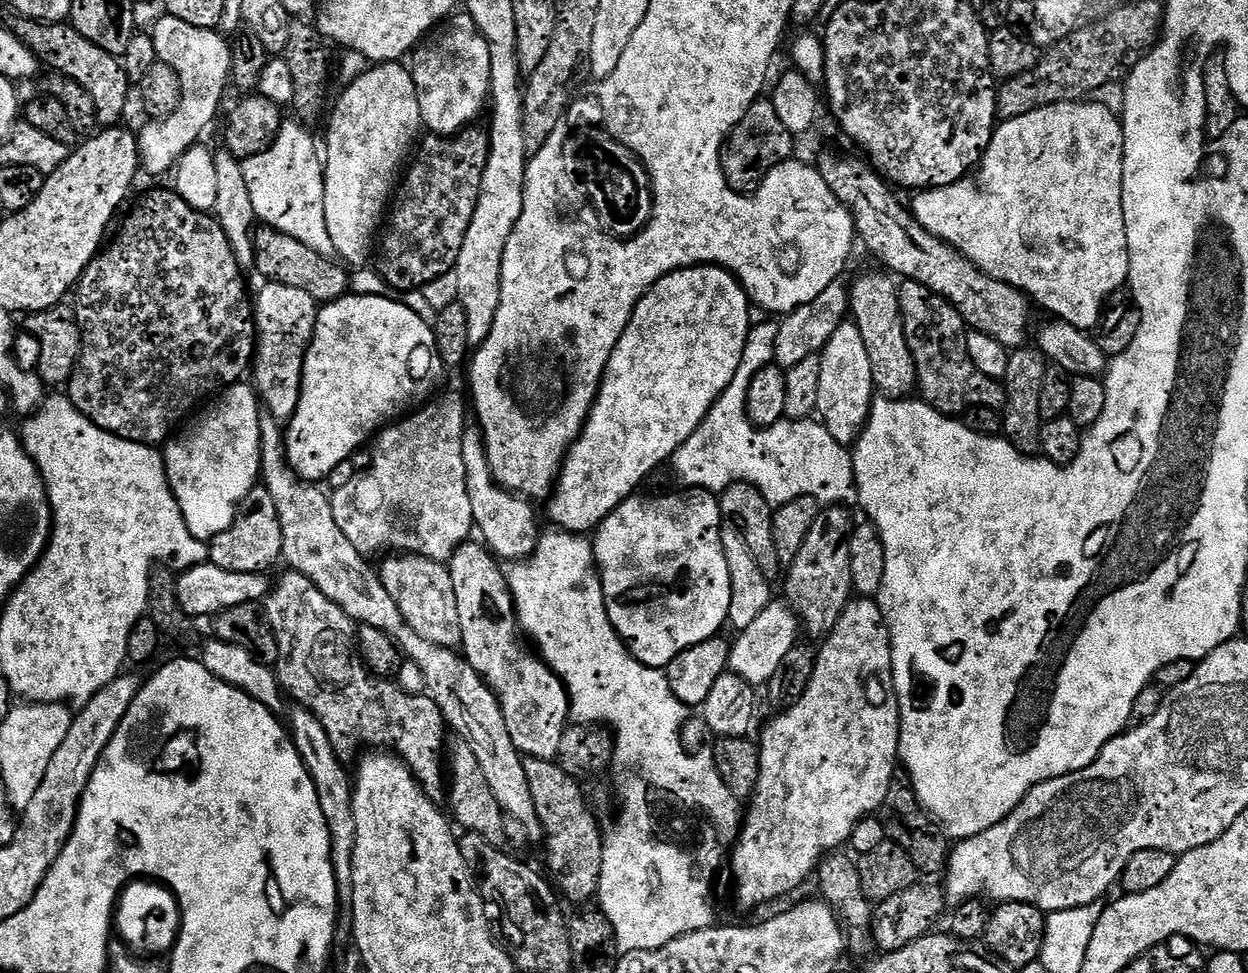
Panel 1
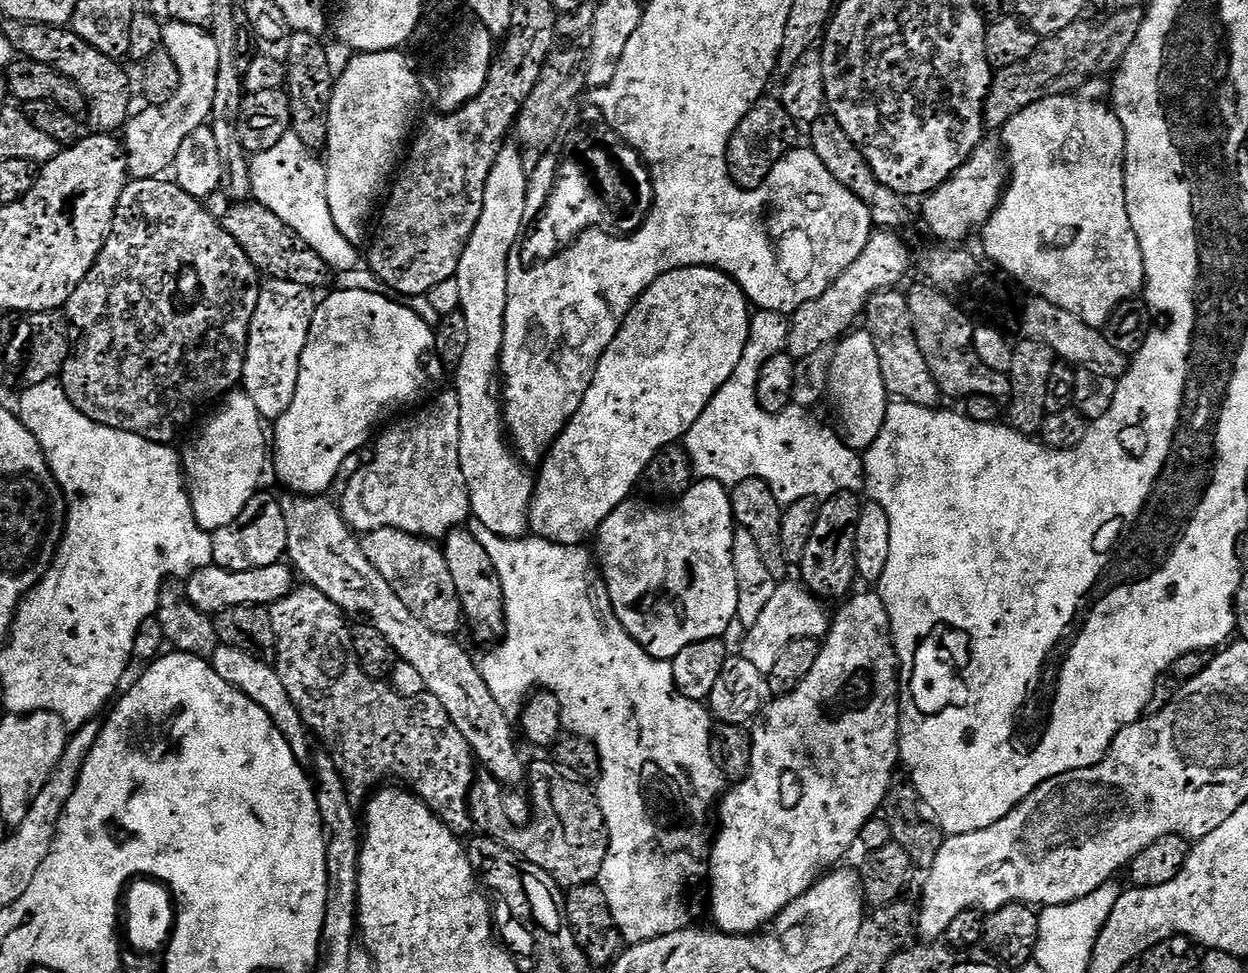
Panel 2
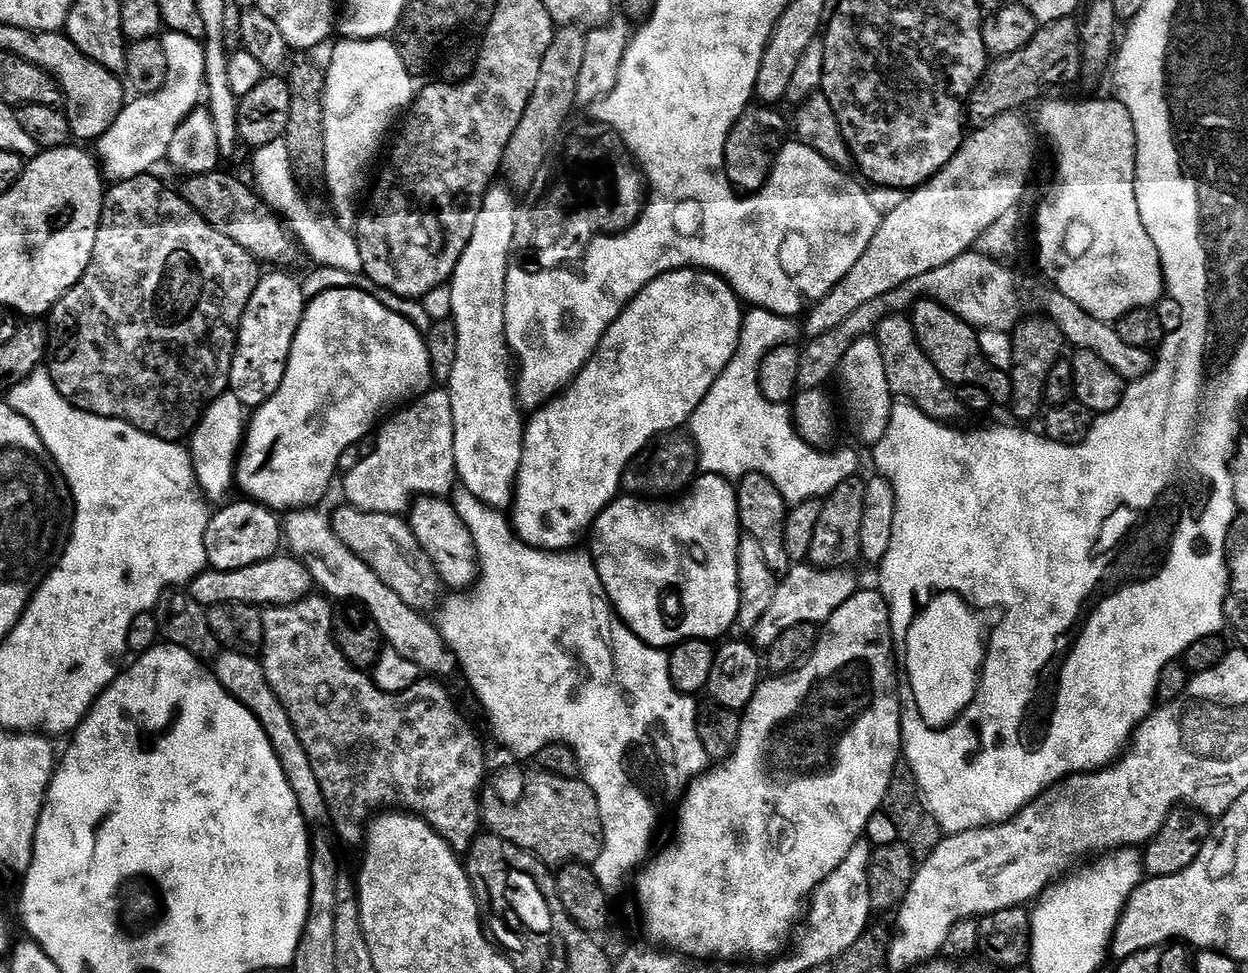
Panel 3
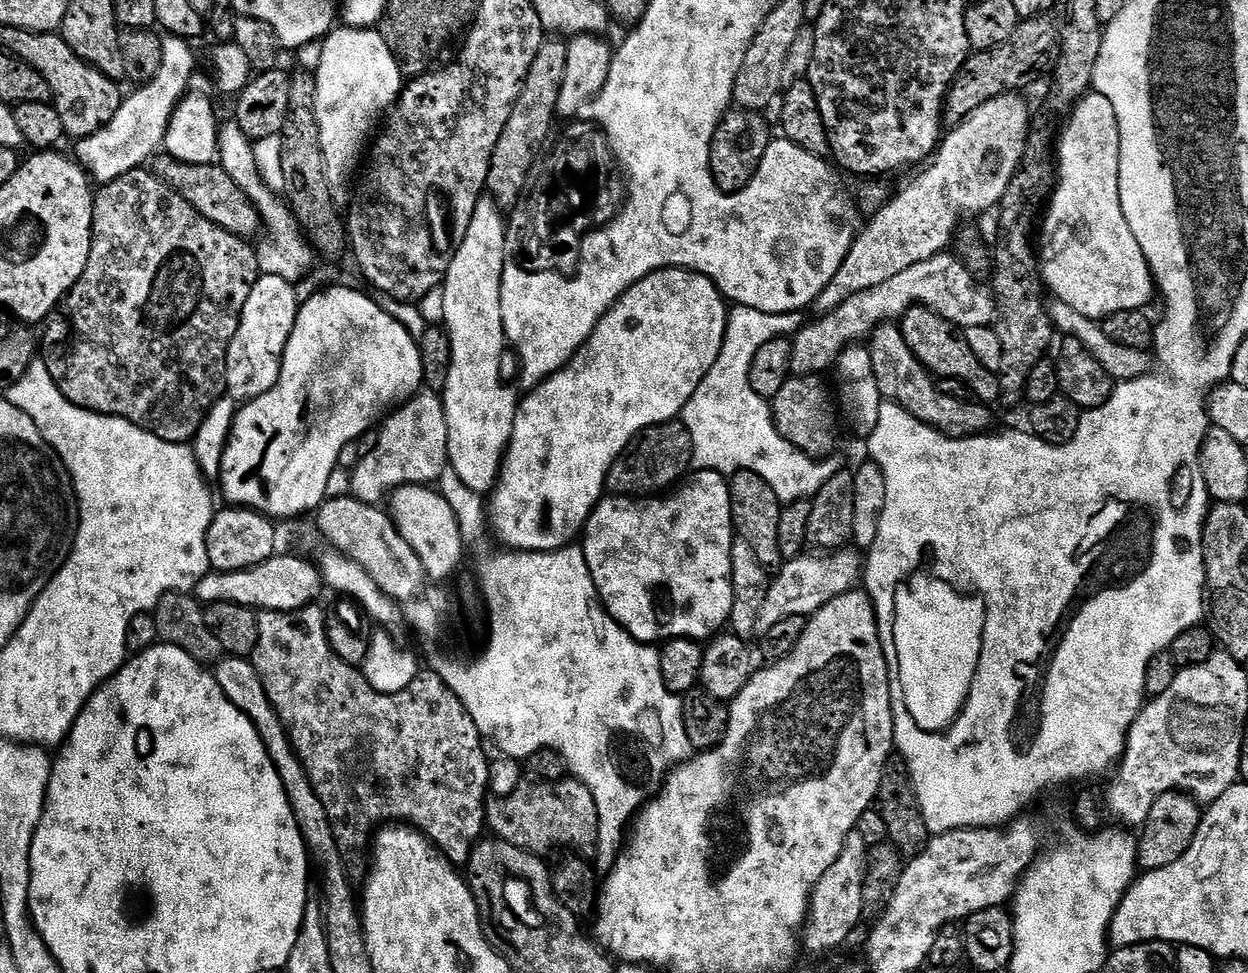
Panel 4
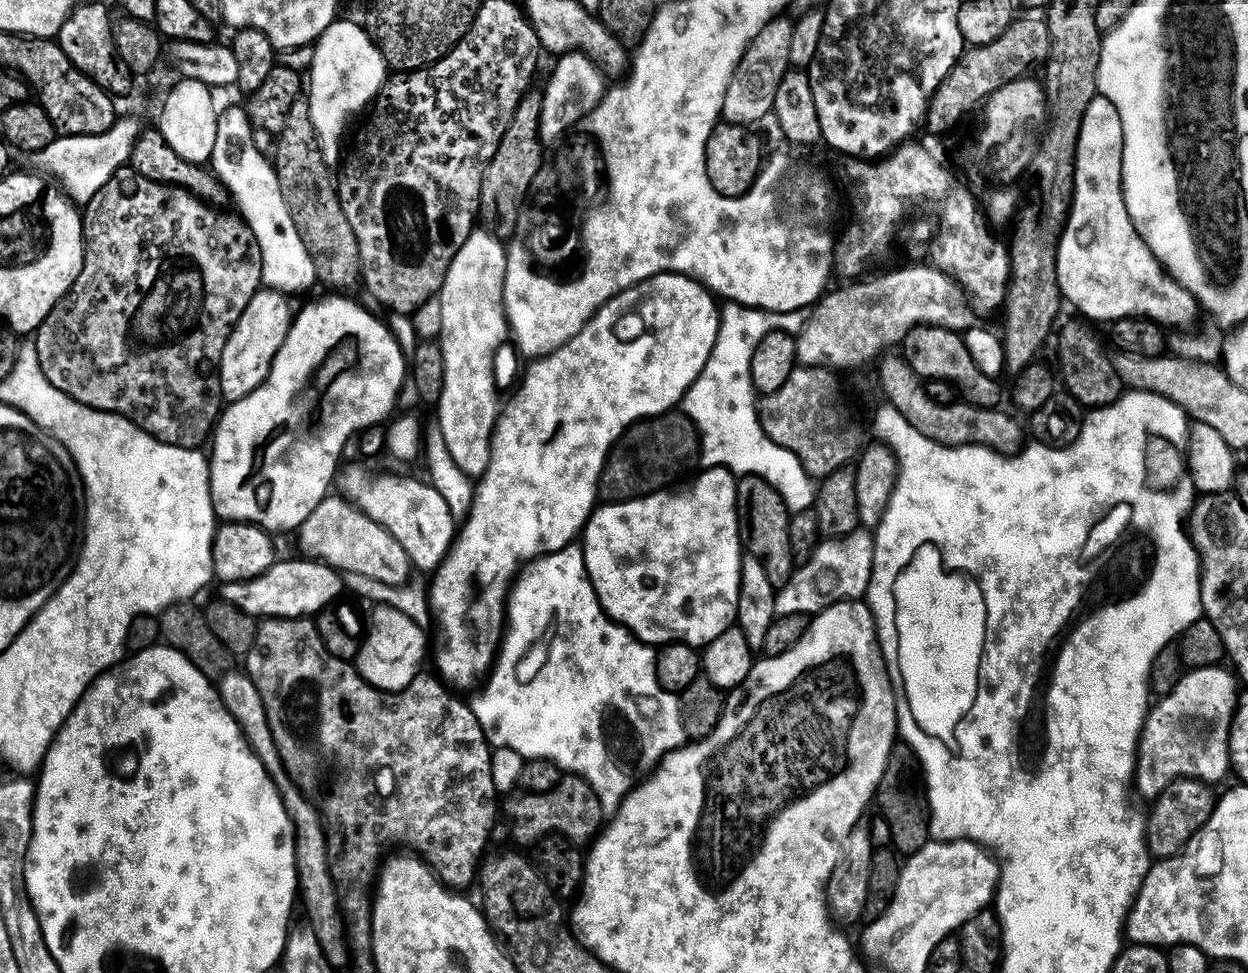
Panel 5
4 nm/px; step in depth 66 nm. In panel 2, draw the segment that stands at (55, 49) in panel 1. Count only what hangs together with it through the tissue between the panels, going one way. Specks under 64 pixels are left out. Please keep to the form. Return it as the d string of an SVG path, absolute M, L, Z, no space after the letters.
M5 19L3 23L2 31L21 57L42 62L58 70L83 94L86 117L88 116L88 124L92 127L89 129L93 133L112 134L125 127L130 116L128 80L117 61L82 42L67 27L55 24L28 24L25 20Z

